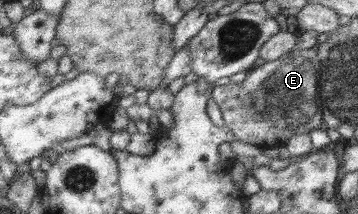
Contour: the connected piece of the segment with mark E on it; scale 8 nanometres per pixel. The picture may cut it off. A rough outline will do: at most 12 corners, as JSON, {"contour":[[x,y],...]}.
{"contour":[[316,46],[213,87],[257,149],[321,127]]}

